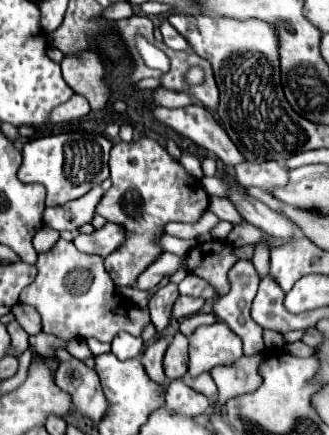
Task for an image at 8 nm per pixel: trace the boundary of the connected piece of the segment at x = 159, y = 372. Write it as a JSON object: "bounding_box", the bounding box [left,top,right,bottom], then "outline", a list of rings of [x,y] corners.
{"bounding_box":[141,337,169,385],"outline":[[[157,337],[151,345],[145,347],[145,351],[141,355],[141,363],[145,365],[147,375],[161,385],[167,385],[167,377],[163,373],[163,355],[165,355],[167,345],[169,345],[167,337]]]}

